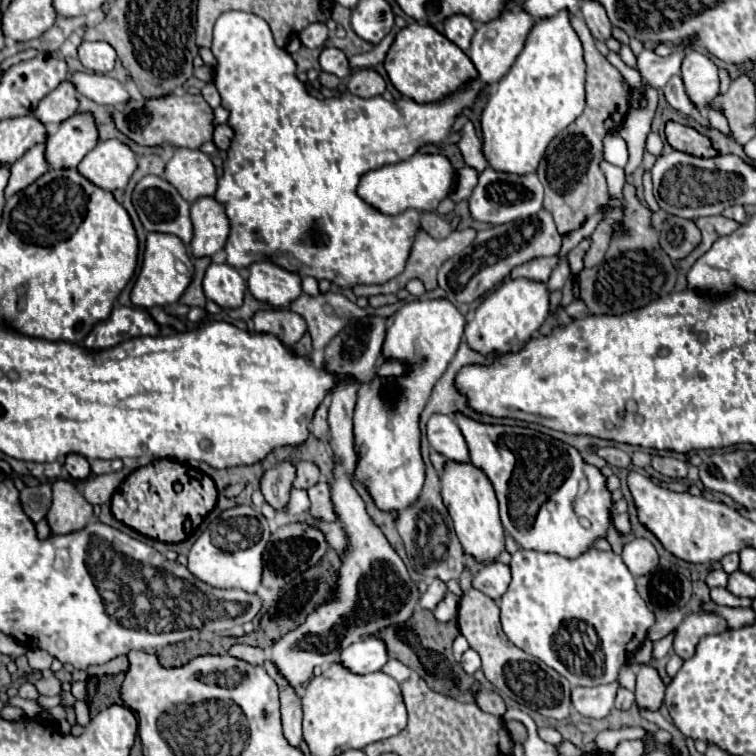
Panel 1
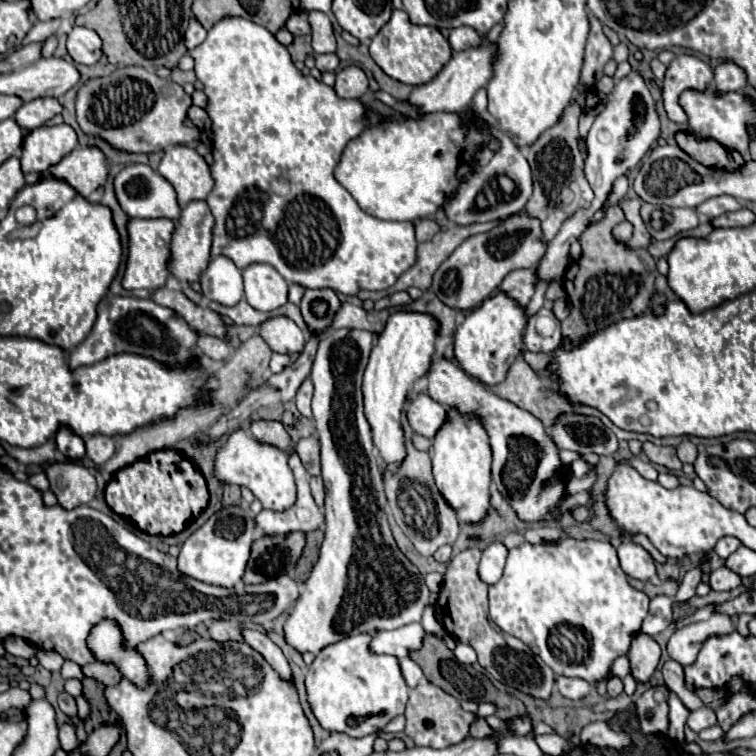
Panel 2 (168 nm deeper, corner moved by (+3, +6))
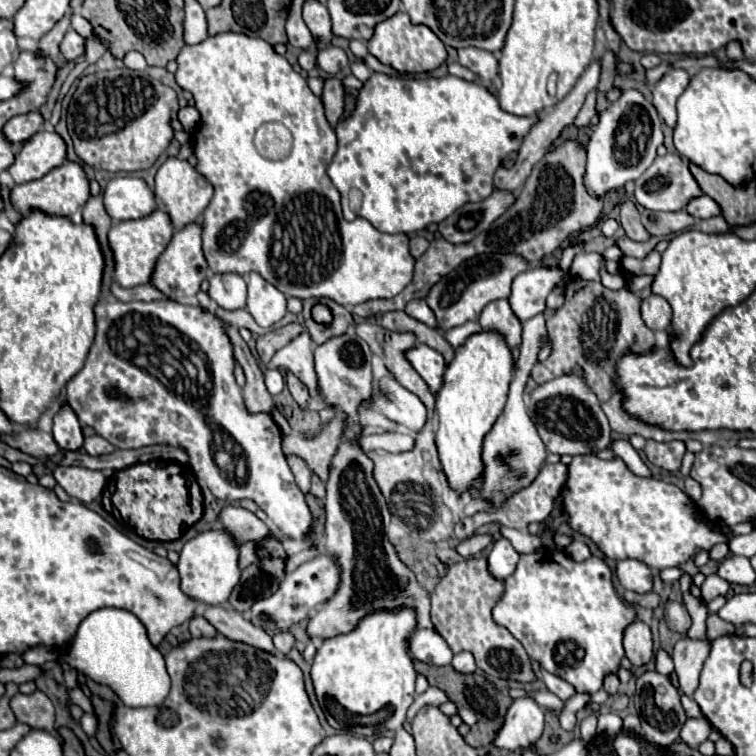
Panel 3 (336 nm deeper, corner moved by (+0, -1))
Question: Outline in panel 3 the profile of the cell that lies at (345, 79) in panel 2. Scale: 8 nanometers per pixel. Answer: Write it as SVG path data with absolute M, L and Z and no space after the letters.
M329 77L323 87L323 105L325 105L325 115L329 123L335 127L345 111L345 89L343 81L337 77Z

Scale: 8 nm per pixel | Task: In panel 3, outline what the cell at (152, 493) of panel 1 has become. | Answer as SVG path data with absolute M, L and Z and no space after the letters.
M149 461L117 471L103 491L105 509L115 509L135 527L137 535L149 541L175 541L185 527L195 525L203 515L203 493L191 471L177 463Z

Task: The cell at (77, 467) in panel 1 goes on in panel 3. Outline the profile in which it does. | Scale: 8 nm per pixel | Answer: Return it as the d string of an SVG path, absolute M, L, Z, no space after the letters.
M63 405L53 421L53 437L57 445L65 451L79 451L83 447L83 433L73 409L69 405Z

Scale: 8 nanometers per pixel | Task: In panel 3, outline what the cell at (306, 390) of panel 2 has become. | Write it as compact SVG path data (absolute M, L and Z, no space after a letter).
M287 371L287 387L289 387L293 399L297 401L297 405L303 407L303 409L307 409L309 403L311 403L311 395L309 395L307 387L293 373L289 373L289 371Z

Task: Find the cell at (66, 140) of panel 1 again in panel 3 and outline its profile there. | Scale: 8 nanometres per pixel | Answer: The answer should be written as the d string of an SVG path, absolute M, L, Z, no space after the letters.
M43 129L23 143L23 149L15 155L15 163L9 167L9 173L15 183L27 183L59 167L65 157L67 145L63 137L53 129Z

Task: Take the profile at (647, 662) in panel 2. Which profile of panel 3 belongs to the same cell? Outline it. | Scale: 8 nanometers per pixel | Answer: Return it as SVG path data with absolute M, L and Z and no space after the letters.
M635 621L625 629L625 637L623 637L623 647L625 647L625 655L627 659L635 665L647 665L653 659L653 639L651 639L651 629L641 623Z

